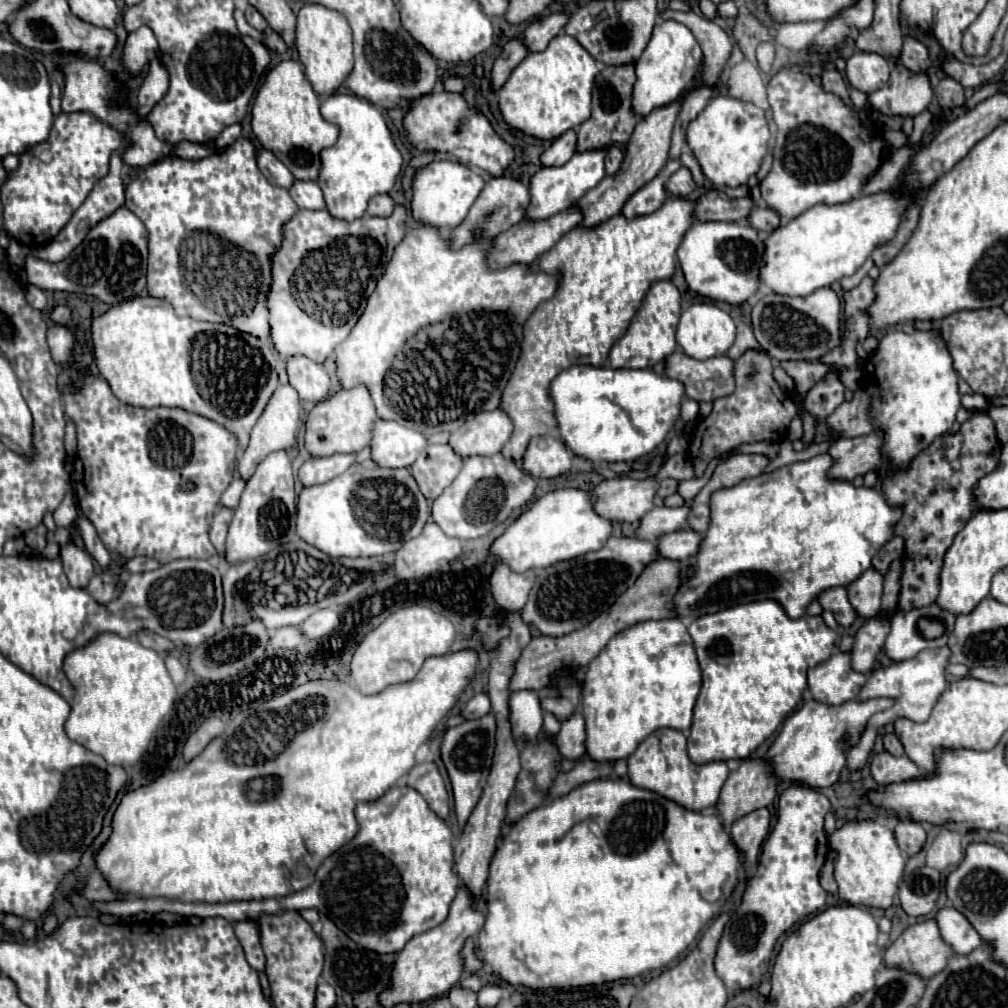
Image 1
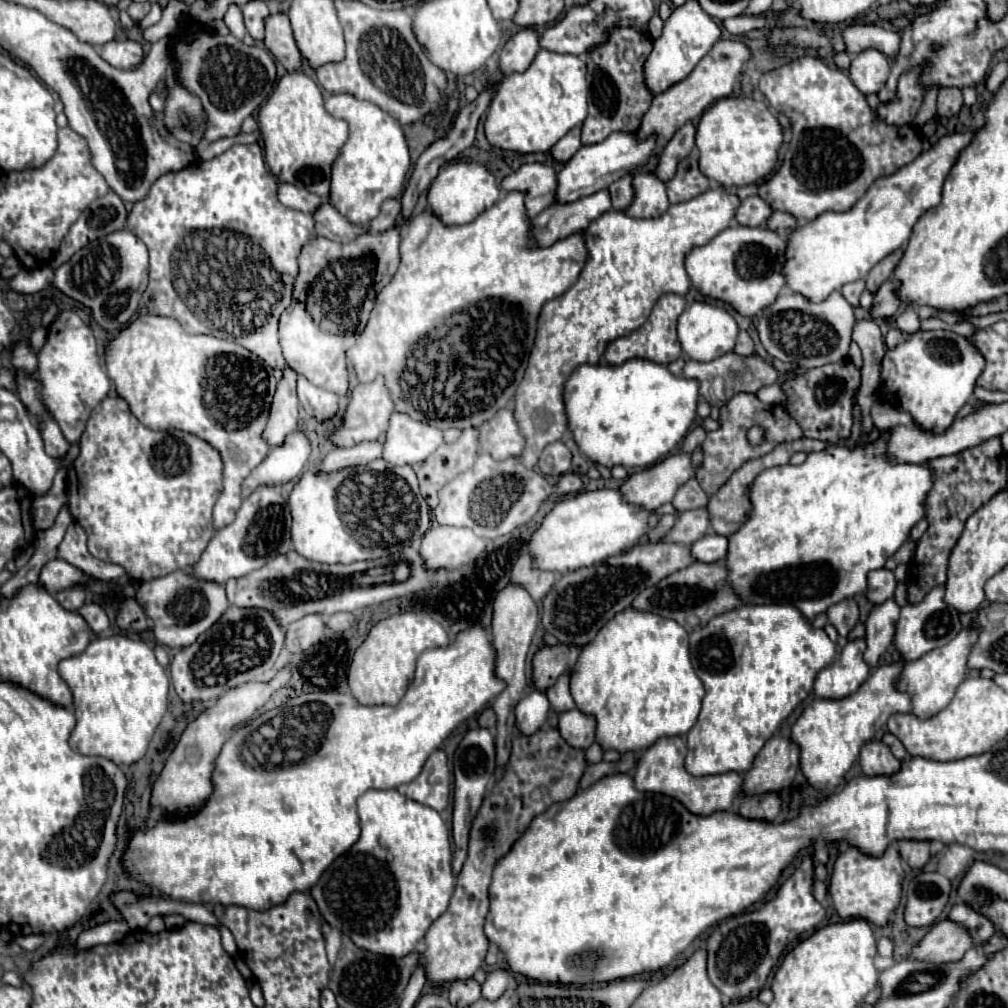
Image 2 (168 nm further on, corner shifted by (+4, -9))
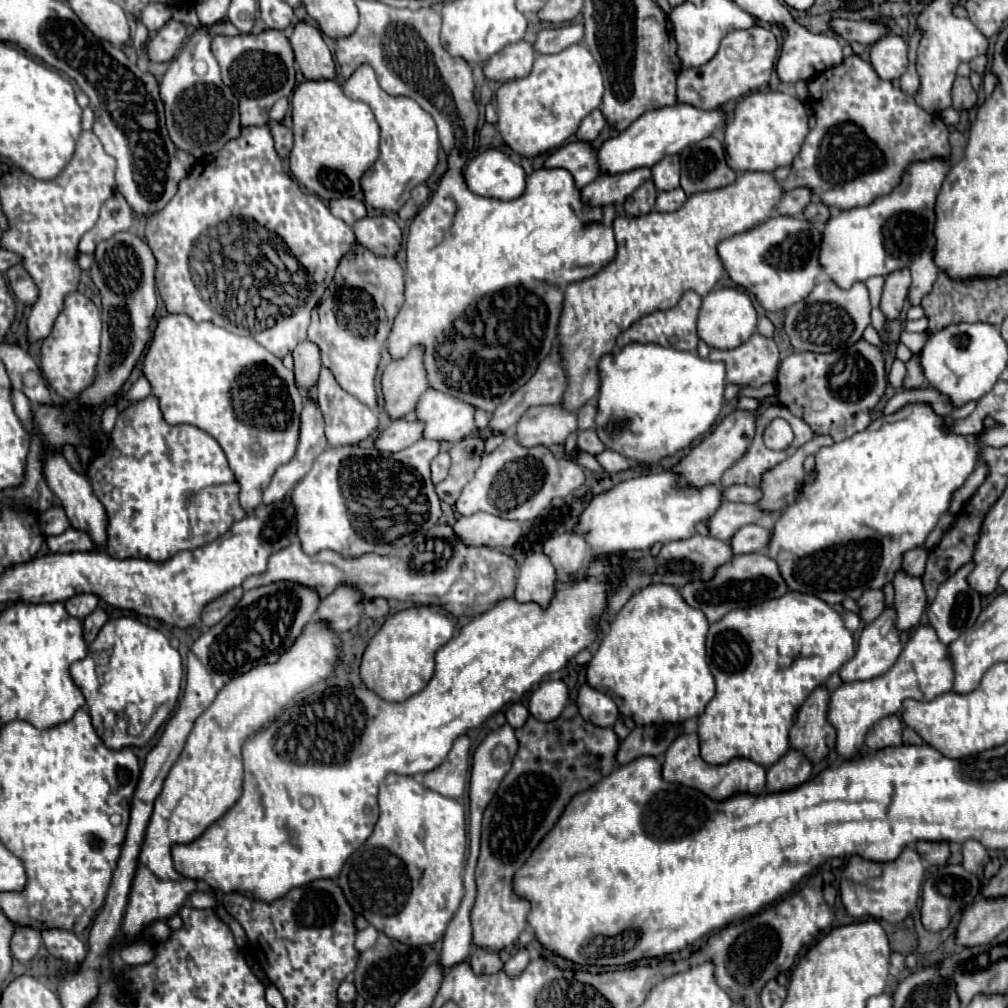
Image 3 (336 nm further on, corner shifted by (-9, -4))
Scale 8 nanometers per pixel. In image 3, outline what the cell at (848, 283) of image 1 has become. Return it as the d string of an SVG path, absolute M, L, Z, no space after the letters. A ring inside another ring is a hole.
M869 277L865 281L865 285L869 289L869 297L871 297L871 305L873 307L879 305L879 299L881 299L881 293L883 293L883 283L885 283L883 277Z

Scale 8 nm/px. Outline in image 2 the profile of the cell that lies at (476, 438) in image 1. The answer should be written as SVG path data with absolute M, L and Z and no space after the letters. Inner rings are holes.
M510 408L498 410L498 414L478 426L480 450L488 452L494 460L506 460L518 456L524 448L524 438L518 430L518 424Z

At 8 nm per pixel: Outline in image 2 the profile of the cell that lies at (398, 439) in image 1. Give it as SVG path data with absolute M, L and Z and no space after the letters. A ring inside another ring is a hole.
M392 414L382 458L390 466L414 466L424 462L442 442L442 430L416 422L406 414Z

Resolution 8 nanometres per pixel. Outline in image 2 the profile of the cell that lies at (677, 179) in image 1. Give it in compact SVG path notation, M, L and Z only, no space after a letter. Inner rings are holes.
M682 160L678 164L676 176L670 182L666 182L666 192L668 192L670 204L686 202L686 200L706 192L708 188L710 188L710 180L698 170L698 162L696 162L696 174L694 174L692 160Z

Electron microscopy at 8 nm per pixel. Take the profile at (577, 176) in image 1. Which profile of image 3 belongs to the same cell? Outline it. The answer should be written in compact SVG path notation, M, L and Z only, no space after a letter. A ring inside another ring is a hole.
M677 103L667 109L653 109L651 113L645 113L635 123L631 123L619 137L613 137L599 147L599 167L601 171L609 173L625 173L637 167L653 167L665 155L681 153L687 145L701 141L703 137L709 137L715 129L723 129L729 117L731 115L723 109L705 111L687 103Z

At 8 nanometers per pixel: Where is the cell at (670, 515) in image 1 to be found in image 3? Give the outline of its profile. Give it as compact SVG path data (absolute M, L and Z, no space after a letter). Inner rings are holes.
M723 503L719 507L719 511L711 517L709 531L715 539L729 541L743 525L757 523L765 515L773 517L773 515L779 515L779 513L761 511L757 505L747 505L747 503Z

